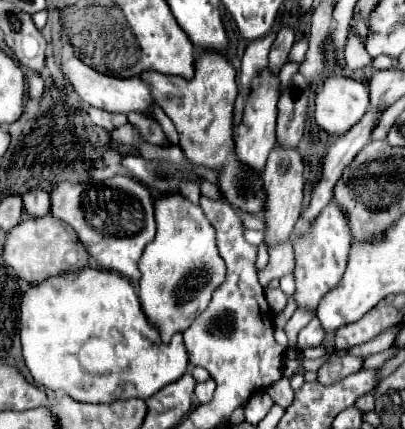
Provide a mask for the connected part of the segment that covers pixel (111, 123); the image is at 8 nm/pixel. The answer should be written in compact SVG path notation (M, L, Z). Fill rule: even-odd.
M89 108L87 114L89 114L91 122L93 122L95 126L103 128L107 134L111 134L115 128L127 124L127 116L123 116L123 114L111 114L111 112L97 110L97 108Z

